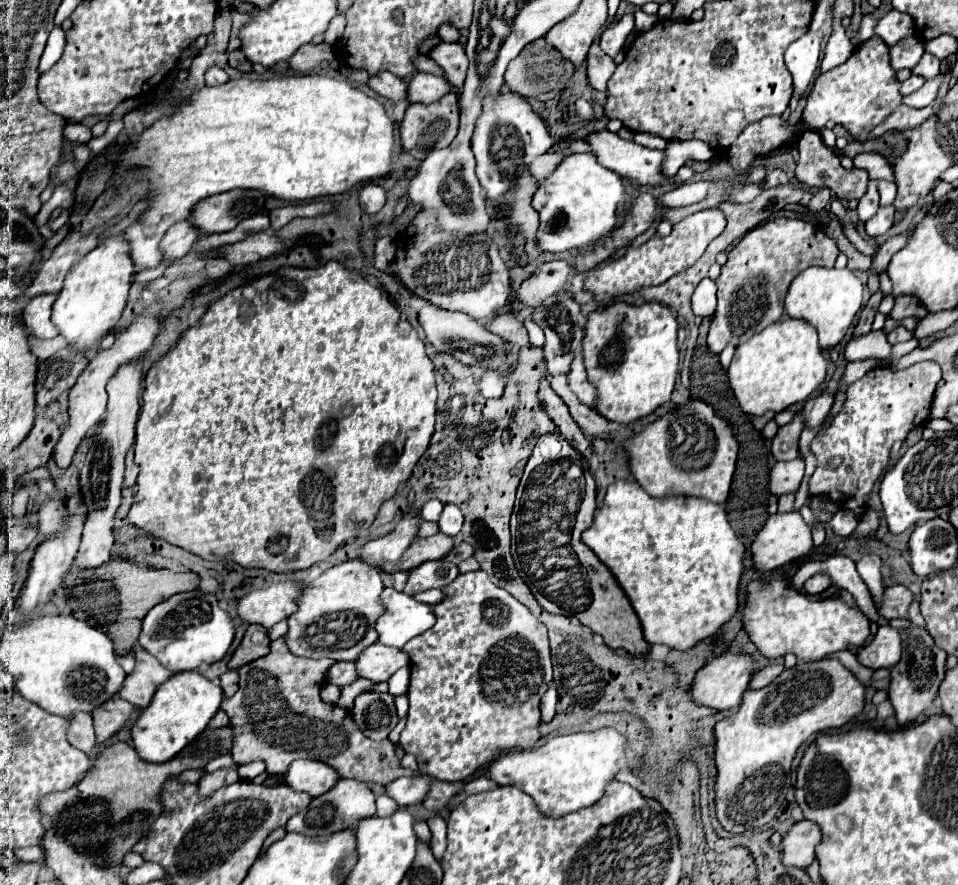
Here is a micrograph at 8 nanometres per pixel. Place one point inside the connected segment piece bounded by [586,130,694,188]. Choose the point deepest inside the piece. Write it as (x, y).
(642, 165)

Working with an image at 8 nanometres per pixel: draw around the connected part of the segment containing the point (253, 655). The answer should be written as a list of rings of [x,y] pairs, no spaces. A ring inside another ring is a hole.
[[[248,626],[240,646],[236,648],[236,652],[232,654],[230,662],[228,662],[228,668],[232,670],[238,670],[240,666],[260,658],[260,656],[266,656],[268,654],[268,648],[270,648],[270,638],[268,638],[268,630],[262,628],[262,626]]]

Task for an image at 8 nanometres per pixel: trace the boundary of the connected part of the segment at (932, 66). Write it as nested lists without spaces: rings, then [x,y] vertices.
[[[926,52],[920,62],[912,68],[912,74],[916,76],[922,76],[924,80],[932,80],[934,76],[940,74],[940,60],[936,56],[932,56],[930,52]]]

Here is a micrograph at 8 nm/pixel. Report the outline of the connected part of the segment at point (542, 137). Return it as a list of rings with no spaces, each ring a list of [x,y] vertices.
[[[516,92],[500,94],[496,98],[484,100],[484,114],[476,120],[476,130],[472,134],[472,152],[476,156],[476,176],[486,192],[486,198],[490,202],[502,202],[510,208],[508,220],[516,226],[520,226],[522,234],[526,236],[526,252],[530,256],[528,266],[536,266],[540,252],[536,244],[536,230],[538,230],[538,214],[530,206],[532,194],[536,192],[536,186],[540,180],[532,178],[528,174],[528,164],[536,158],[548,152],[548,148],[554,144],[554,138],[548,134],[544,120],[540,114],[530,106],[528,100],[524,100]]]

